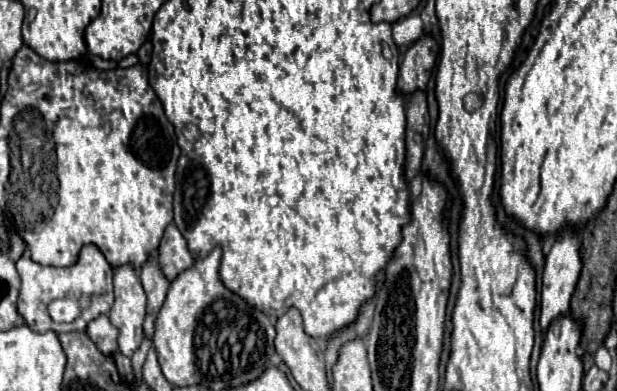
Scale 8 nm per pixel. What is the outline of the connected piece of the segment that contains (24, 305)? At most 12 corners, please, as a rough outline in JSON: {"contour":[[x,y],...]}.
{"contour":[[22,256],[18,312],[34,332],[84,332],[114,304],[112,266]]}

